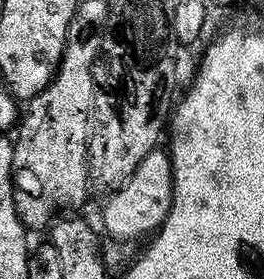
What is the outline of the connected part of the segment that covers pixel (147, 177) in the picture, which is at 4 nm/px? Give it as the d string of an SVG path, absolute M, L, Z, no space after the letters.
M164 148L153 150L139 163L134 173L117 189L108 194L101 221L116 241L133 241L146 233L152 234L160 229L169 214L173 202L173 166L169 163L169 154Z

